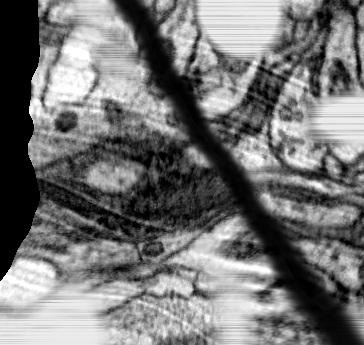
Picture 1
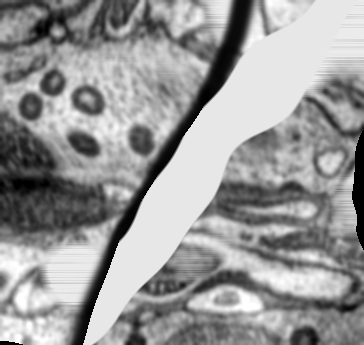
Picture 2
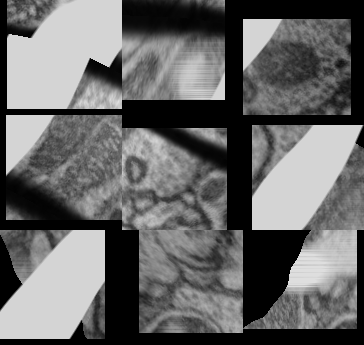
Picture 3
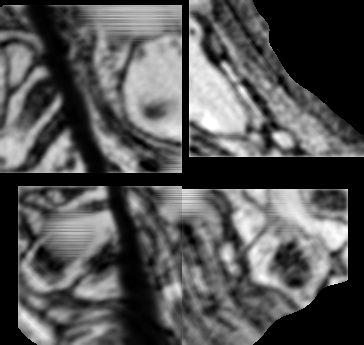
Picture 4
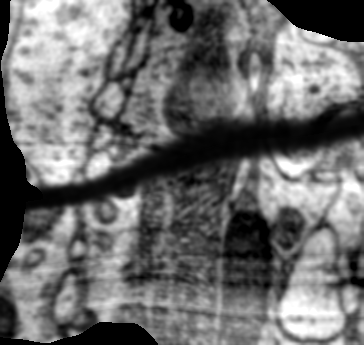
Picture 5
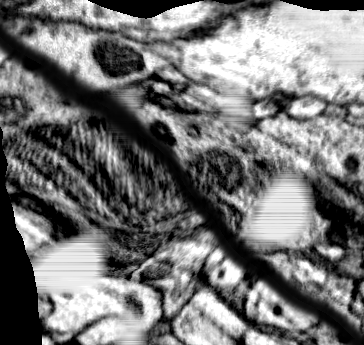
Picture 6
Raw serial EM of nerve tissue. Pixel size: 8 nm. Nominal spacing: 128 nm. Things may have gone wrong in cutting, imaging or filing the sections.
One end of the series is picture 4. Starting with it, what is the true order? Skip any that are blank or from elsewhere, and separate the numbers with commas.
4, 1, 2, 3, 5, 6

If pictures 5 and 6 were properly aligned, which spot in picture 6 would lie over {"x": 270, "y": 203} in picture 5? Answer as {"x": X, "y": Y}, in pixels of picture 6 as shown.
{"x": 167, "y": 258}

